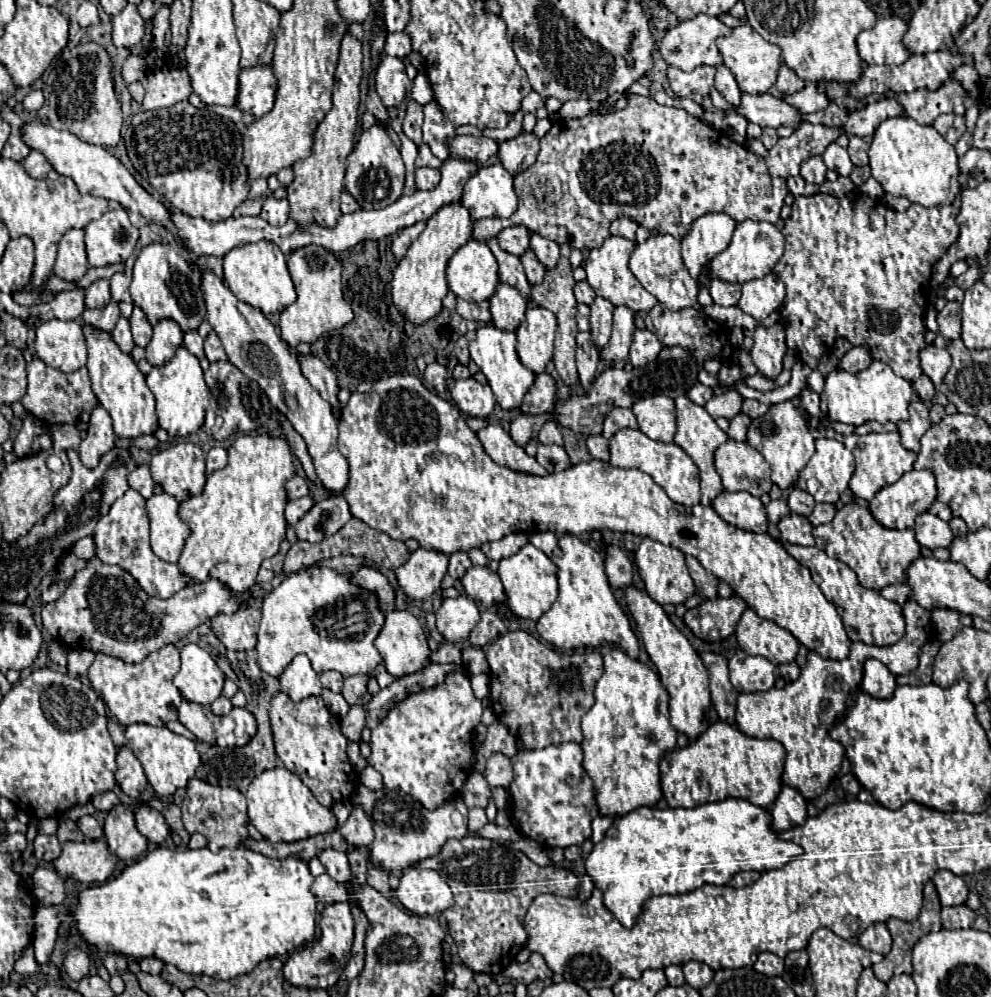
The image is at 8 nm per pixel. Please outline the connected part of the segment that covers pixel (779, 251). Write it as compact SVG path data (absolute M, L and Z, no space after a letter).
M745 220L745 222L737 224L729 248L711 260L709 276L721 278L725 282L739 282L739 284L745 284L755 278L763 278L773 272L773 266L783 256L783 246L785 246L785 238L777 226L773 226L769 222Z

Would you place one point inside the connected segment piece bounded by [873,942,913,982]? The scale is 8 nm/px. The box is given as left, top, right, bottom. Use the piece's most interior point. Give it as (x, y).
(898, 961)

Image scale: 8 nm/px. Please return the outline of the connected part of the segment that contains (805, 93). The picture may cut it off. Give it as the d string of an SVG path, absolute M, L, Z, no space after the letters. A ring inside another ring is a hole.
M807 84L803 90L791 94L791 96L783 96L791 106L795 106L797 110L801 110L803 114L809 112L817 112L823 110L831 104L831 100L827 100L827 94L823 92L823 88L819 88L819 84Z

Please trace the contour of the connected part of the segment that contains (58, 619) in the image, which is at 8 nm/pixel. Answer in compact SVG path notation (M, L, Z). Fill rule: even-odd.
M97 556L87 560L87 566L75 572L65 592L49 604L43 604L43 628L67 648L89 648L123 662L137 664L165 644L175 644L193 628L217 614L233 614L251 592L231 592L219 580L207 580L195 586L185 586L167 600L153 598L137 584L123 568L103 564Z

